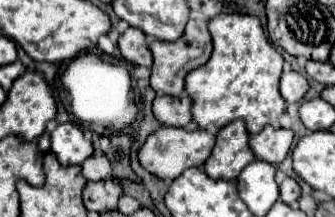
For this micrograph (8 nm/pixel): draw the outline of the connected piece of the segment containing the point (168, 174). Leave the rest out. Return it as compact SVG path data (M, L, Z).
M159 128L145 140L143 148L139 150L139 162L151 174L163 180L175 180L177 176L181 176L183 170L193 168L193 166L203 166L213 146L215 146L215 136L205 130L187 132L183 128Z

